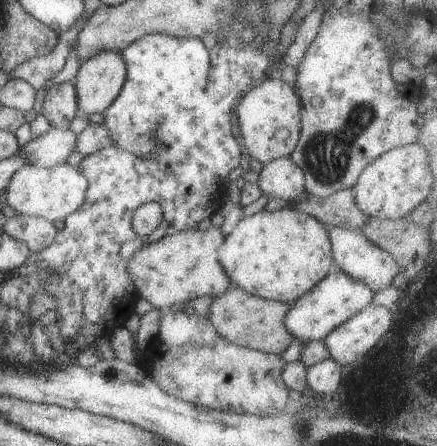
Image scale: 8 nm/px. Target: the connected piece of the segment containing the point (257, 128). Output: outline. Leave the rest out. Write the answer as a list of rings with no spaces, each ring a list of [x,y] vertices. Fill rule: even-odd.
[[[277,76],[268,78],[252,88],[236,108],[244,152],[266,164],[268,161],[289,157],[296,148],[301,131],[301,103],[292,86]]]

